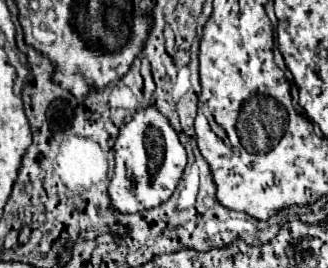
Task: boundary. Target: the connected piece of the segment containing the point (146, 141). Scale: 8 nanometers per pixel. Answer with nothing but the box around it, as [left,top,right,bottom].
[108,109,186,213]

